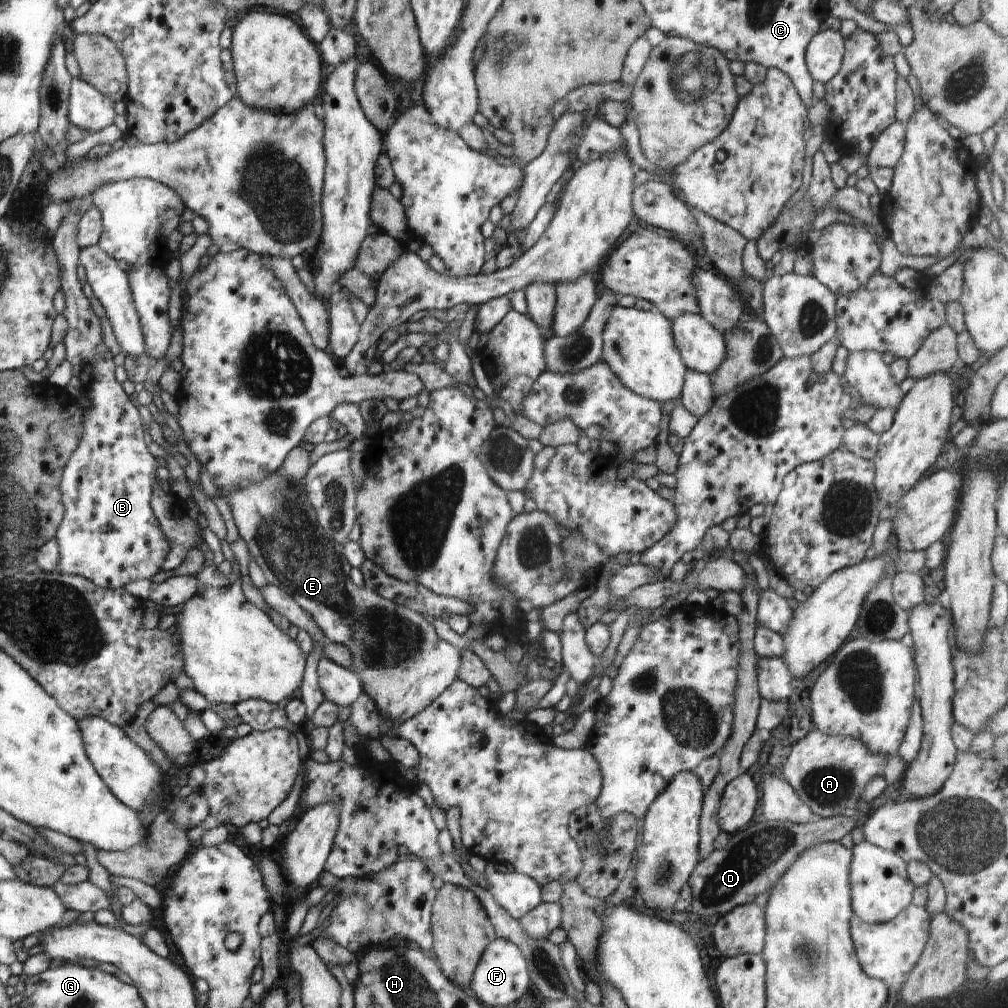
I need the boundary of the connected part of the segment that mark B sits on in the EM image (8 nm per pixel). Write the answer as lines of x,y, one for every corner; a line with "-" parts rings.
71,199
63,207
64,219
55,232
54,240
51,242
61,266
61,290
65,297
65,310
63,316
68,322
68,331
64,338
66,346
66,359
75,369
75,374
81,376
84,383
84,392
92,402
92,407
85,410
85,422
83,425
83,436
80,445
68,460
68,466
64,468
60,493
62,503
65,504
64,521
57,531
57,541
61,552
61,569
59,573
68,575
79,575
89,579
98,587
122,589
130,581
135,579
150,579
161,571
168,554
170,544
168,538
159,526
150,507
153,494
153,483
156,479
155,471
159,464
155,457
146,450
144,440
144,428
140,414
136,406
130,402
122,386
114,378
114,360
112,354
104,348
102,332
100,332
100,320
94,314
88,298
82,294
82,286
78,282
77,268
80,264
81,246
77,242
78,224
84,214
87,199

